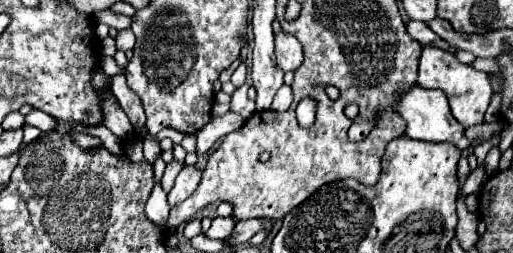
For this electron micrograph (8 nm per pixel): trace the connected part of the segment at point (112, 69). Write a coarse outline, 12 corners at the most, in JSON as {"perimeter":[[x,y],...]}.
{"perimeter":[[101,58],[101,70],[107,76],[123,74],[115,58]]}

